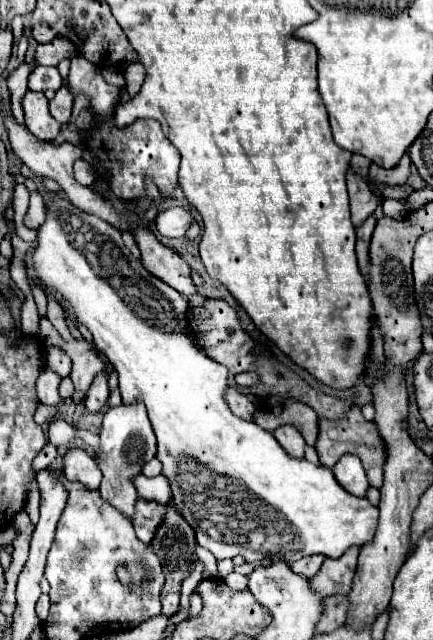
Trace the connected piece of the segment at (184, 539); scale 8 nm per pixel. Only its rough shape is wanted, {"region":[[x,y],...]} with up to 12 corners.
{"region":[[168,507],[152,547],[166,583],[162,613],[180,605],[182,581],[196,563],[196,537]]}

